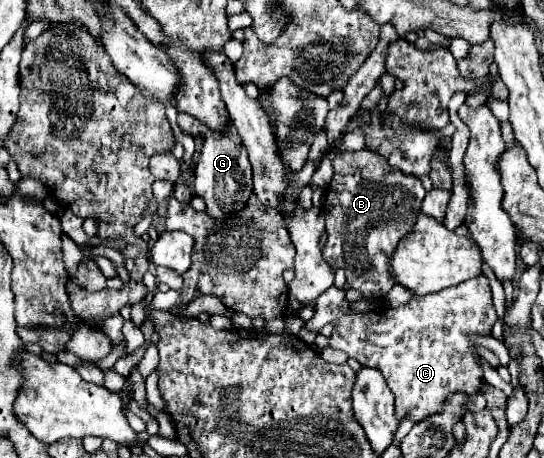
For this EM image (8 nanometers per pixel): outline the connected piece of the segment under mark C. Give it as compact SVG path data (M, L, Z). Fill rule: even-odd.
M477 275L461 285L425 297L413 297L403 307L383 307L369 313L353 311L345 301L343 289L333 285L317 297L315 317L305 322L304 327L316 332L333 323L329 345L365 363L365 367L381 371L395 395L397 419L423 421L431 417L449 395L457 391L465 395L479 391L483 371L469 337L473 333L491 335L495 321L497 313L493 309L489 281L485 275Z

